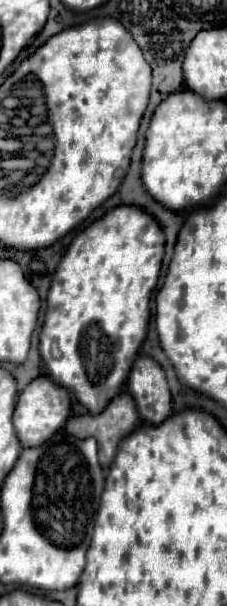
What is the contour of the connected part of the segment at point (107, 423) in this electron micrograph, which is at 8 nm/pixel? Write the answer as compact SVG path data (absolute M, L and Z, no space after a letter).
M129 392L115 396L109 406L97 414L85 416L71 416L65 424L65 430L73 436L87 438L93 436L99 446L99 464L107 468L115 456L115 448L123 436L131 434L137 424L137 408Z

